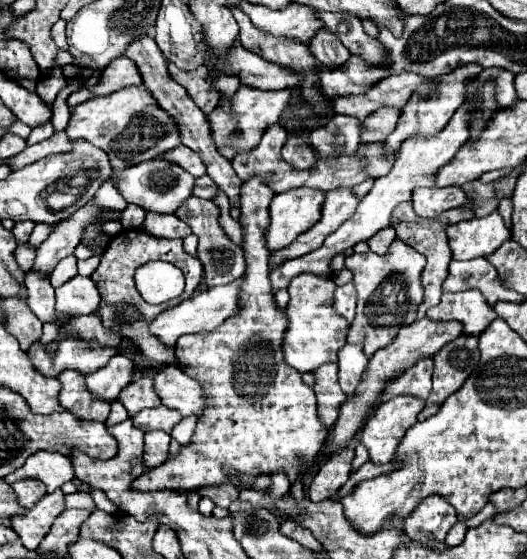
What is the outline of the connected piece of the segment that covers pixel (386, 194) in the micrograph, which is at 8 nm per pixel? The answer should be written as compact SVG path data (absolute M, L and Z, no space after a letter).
M485 82L485 86L481 90L477 90L477 94L473 94L473 98L465 100L465 104L461 108L457 108L457 114L453 114L453 118L449 120L445 130L441 130L441 134L435 134L433 138L409 138L409 142L405 142L405 146L401 146L401 154L399 154L395 166L391 168L391 172L387 176L375 180L375 184L369 190L369 194L357 206L355 214L345 224L341 224L331 236L327 236L321 248L317 248L317 250L313 250L313 252L309 252L309 254L305 254L301 258L287 260L279 268L271 270L273 292L277 292L281 288L287 288L291 278L295 278L301 272L319 274L323 278L331 276L329 262L331 262L331 258L335 254L345 252L347 248L353 248L357 242L369 240L381 228L387 228L393 208L397 204L405 202L405 200L411 200L411 192L415 188L419 188L419 186L435 186L435 172L441 166L445 166L457 154L457 150L469 140L469 110L473 110L473 106L481 106L481 110L493 110L493 106L497 106L497 100L493 98L493 94L495 94L493 82Z

